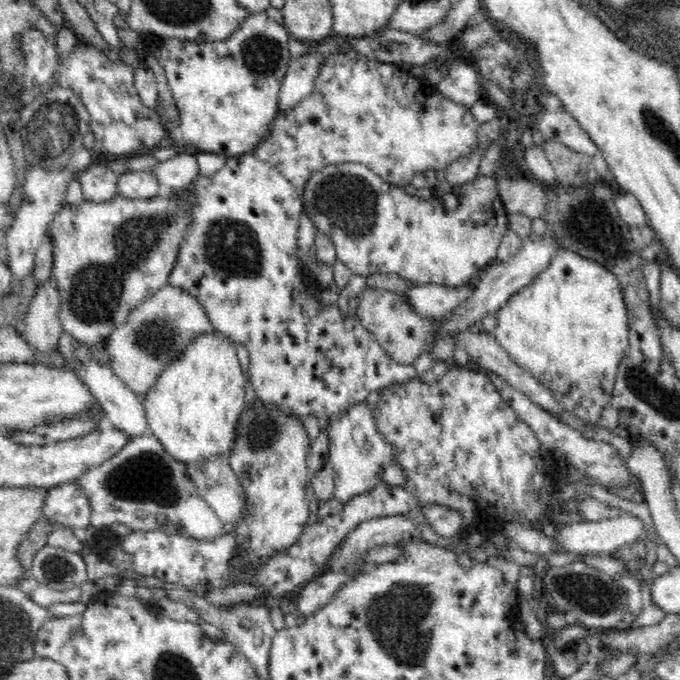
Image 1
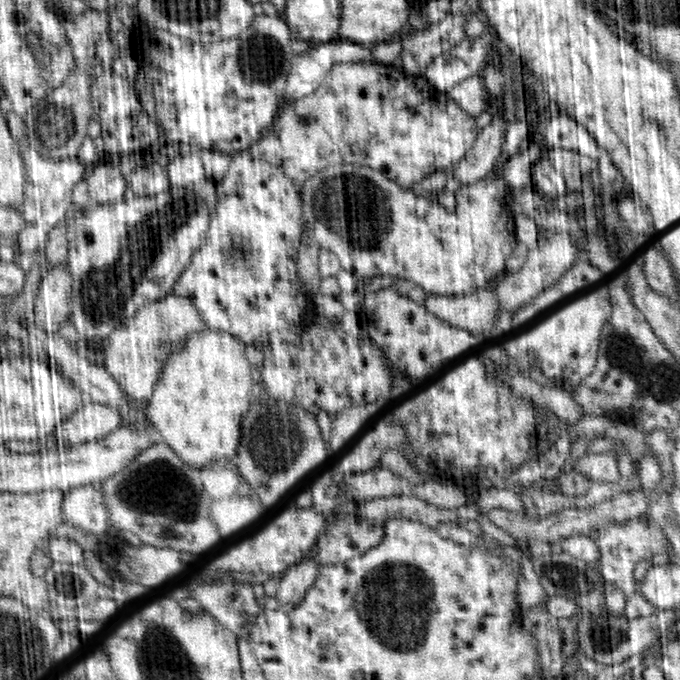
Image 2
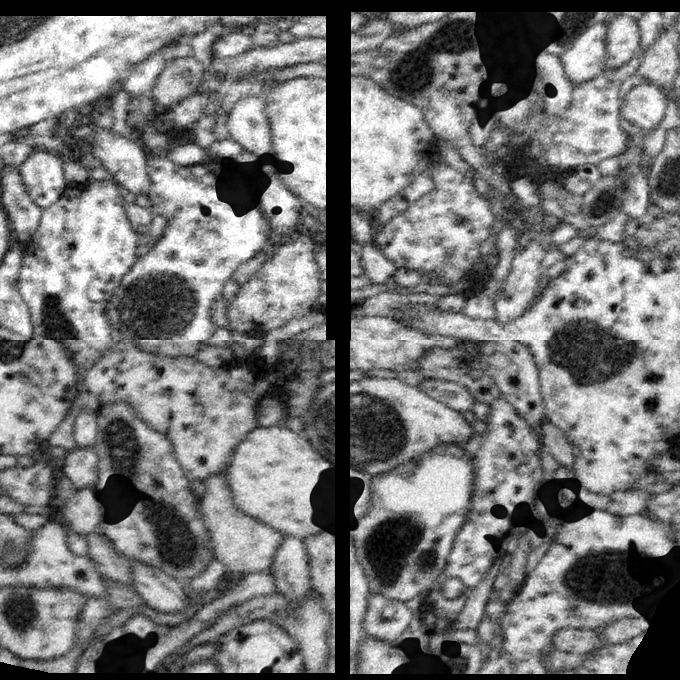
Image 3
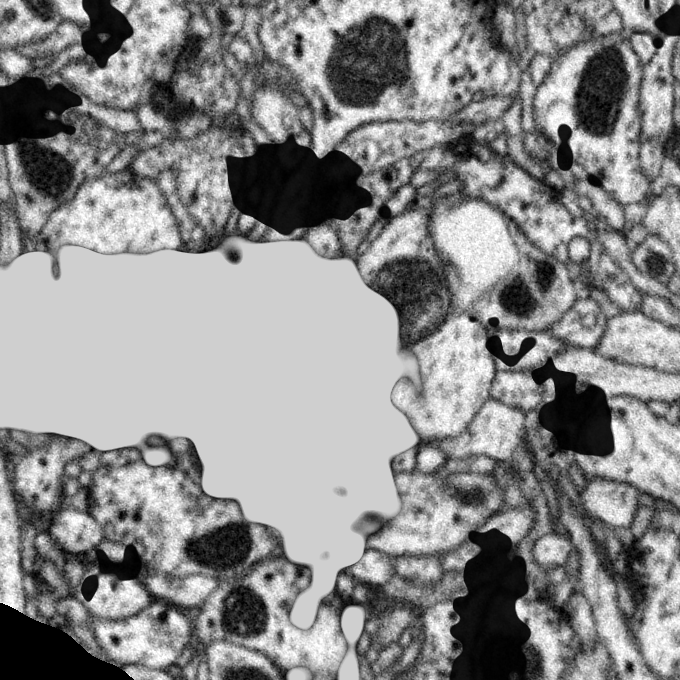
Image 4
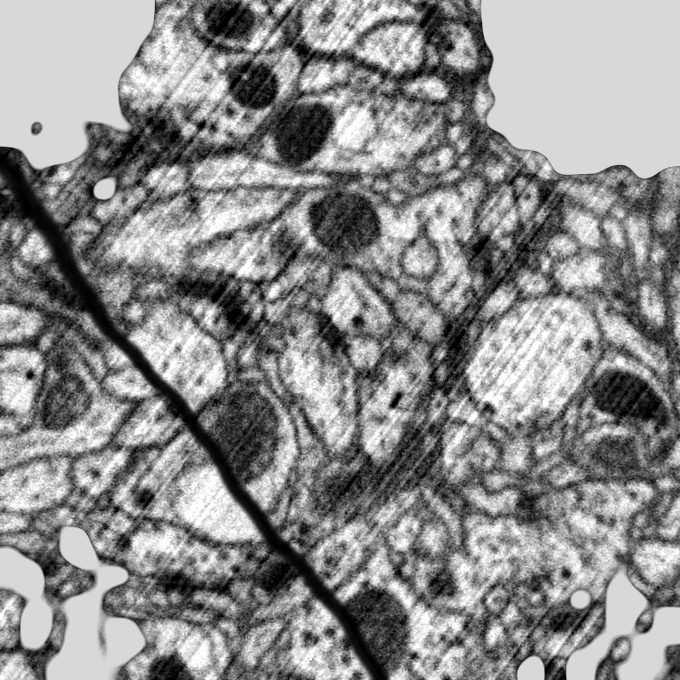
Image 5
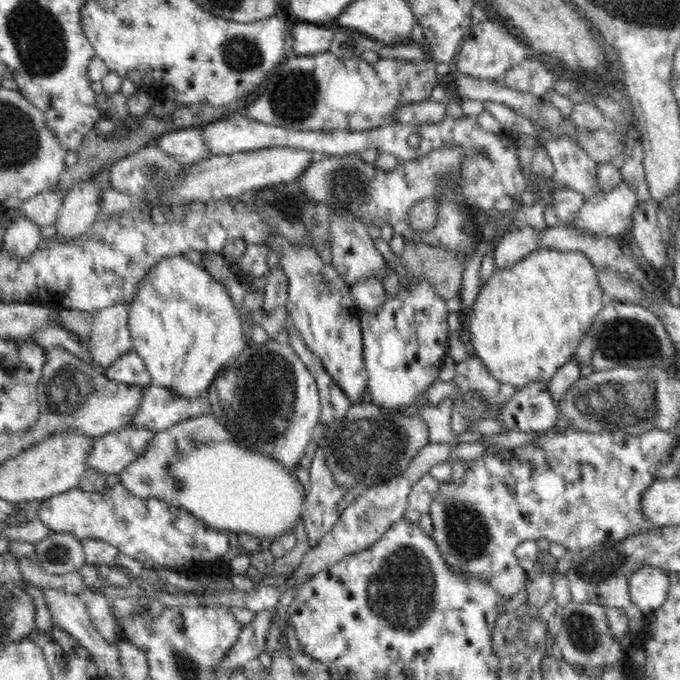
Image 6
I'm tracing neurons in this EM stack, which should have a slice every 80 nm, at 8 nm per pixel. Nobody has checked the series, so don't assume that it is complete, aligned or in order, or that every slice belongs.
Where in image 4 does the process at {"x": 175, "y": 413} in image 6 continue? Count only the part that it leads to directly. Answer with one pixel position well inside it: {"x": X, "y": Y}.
{"x": 513, "y": 348}

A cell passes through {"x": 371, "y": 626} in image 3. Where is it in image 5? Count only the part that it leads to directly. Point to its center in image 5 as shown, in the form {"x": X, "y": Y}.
{"x": 94, "y": 474}

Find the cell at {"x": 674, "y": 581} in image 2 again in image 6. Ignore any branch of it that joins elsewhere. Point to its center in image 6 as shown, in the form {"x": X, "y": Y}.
{"x": 648, "y": 588}

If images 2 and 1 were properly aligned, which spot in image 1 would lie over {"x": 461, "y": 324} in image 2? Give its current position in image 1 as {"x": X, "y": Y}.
{"x": 451, "y": 310}

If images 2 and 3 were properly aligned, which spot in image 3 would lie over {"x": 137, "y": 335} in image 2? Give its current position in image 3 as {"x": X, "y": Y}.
{"x": 231, "y": 529}

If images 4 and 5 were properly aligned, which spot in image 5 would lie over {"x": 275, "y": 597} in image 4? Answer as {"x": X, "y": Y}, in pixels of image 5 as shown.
{"x": 233, "y": 114}

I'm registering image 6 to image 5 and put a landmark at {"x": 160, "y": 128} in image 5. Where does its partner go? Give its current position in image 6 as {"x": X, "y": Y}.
{"x": 161, "y": 103}

